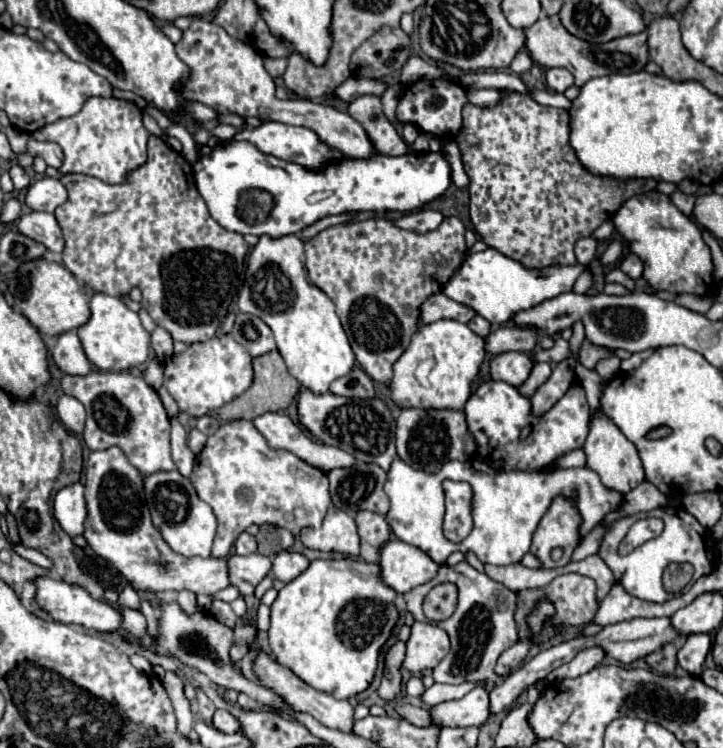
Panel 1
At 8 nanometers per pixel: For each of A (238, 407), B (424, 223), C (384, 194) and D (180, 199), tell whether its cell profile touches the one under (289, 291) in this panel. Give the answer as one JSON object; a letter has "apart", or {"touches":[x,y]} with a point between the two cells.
{"A":{"touches":[287,369]},"B":"apart","C":{"touches":[279,236]},"D":{"touches":[243,276]}}

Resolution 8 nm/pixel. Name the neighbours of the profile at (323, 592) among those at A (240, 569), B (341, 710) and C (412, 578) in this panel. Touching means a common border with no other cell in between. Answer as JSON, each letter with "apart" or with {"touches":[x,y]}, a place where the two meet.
{"A":"apart","B":{"touches":[305,681]},"C":{"touches":[384,581]}}

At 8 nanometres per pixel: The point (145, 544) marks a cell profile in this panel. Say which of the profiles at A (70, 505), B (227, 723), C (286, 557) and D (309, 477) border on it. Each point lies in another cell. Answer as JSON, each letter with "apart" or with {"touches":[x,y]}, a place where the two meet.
{"A":{"touches":[86,507]},"B":"apart","C":"apart","D":{"touches":[219,557]}}

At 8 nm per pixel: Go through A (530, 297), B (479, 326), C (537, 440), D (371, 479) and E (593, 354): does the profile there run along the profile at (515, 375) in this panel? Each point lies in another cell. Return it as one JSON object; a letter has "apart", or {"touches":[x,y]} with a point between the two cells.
{"A":"apart","B":"apart","C":{"touches":[505,382]},"D":"apart","E":"apart"}

